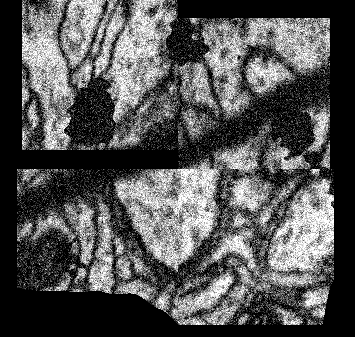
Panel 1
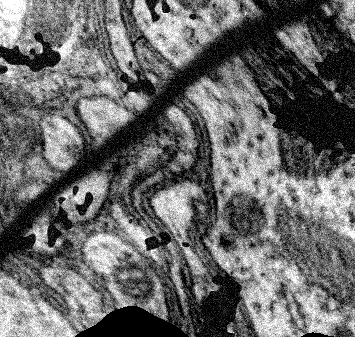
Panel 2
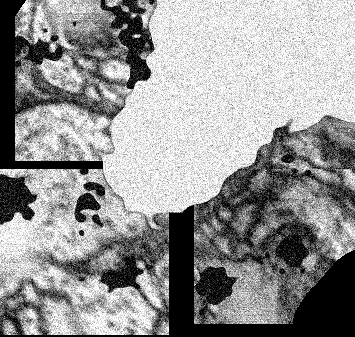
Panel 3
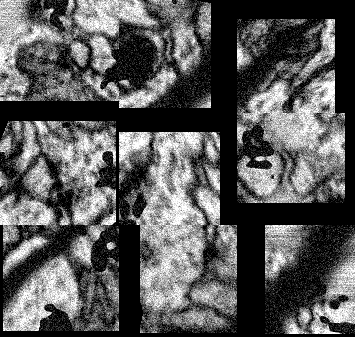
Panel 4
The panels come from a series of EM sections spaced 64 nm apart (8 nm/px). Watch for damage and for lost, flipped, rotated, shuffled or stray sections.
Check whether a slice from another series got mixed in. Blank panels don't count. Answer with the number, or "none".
2

